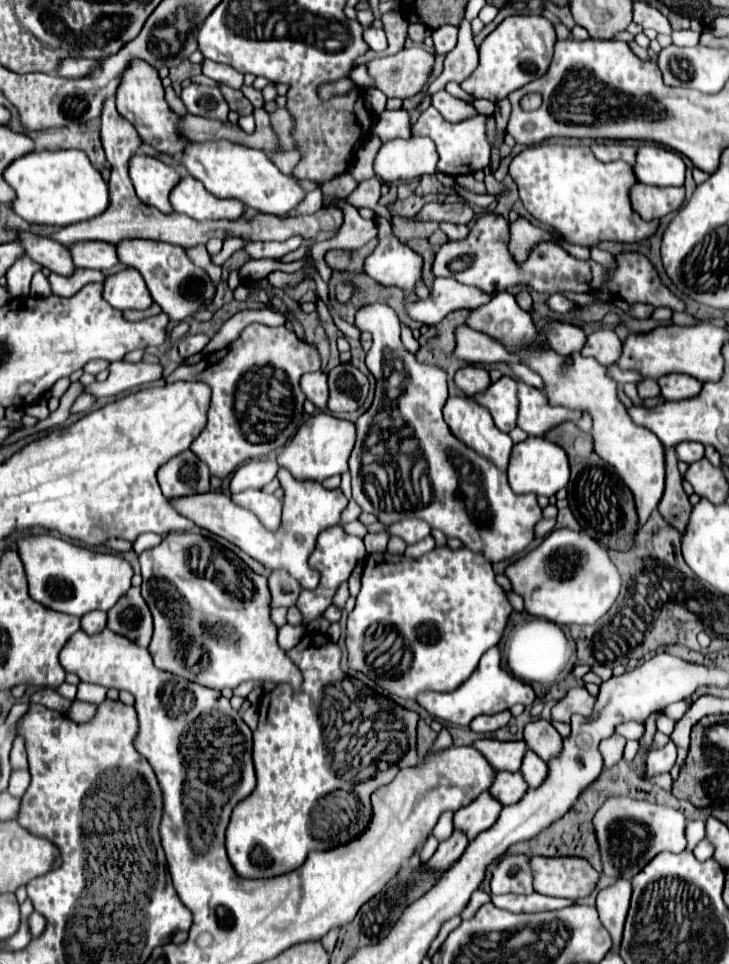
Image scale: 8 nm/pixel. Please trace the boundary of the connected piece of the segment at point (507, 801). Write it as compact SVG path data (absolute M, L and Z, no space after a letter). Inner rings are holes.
M498 771L496 781L490 789L490 793L502 803L502 805L514 805L518 803L528 791L528 783L524 781L522 773L508 773Z

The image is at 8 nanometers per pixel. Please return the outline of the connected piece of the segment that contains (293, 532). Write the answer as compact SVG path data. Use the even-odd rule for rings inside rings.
M286 469L278 471L280 485L284 489L284 515L282 523L276 531L266 529L252 511L236 505L230 497L222 493L204 493L204 495L192 495L192 497L180 497L172 499L170 503L188 519L192 519L198 527L208 529L214 535L224 537L226 541L240 547L244 553L248 553L252 559L268 567L268 571L284 569L290 577L294 577L302 589L316 589L320 585L320 573L314 571L308 565L308 557L316 549L318 535L334 525L340 525L340 515L348 505L348 499L340 489L324 489L320 483L304 483L296 481Z

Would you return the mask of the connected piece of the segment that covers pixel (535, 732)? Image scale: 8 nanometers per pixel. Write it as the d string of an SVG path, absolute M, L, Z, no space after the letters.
M542 719L530 721L524 727L524 741L546 763L558 757L562 751L562 737L548 721Z

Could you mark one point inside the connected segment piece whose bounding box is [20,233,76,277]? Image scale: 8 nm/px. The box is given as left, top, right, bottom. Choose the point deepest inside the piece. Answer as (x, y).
(57, 259)

